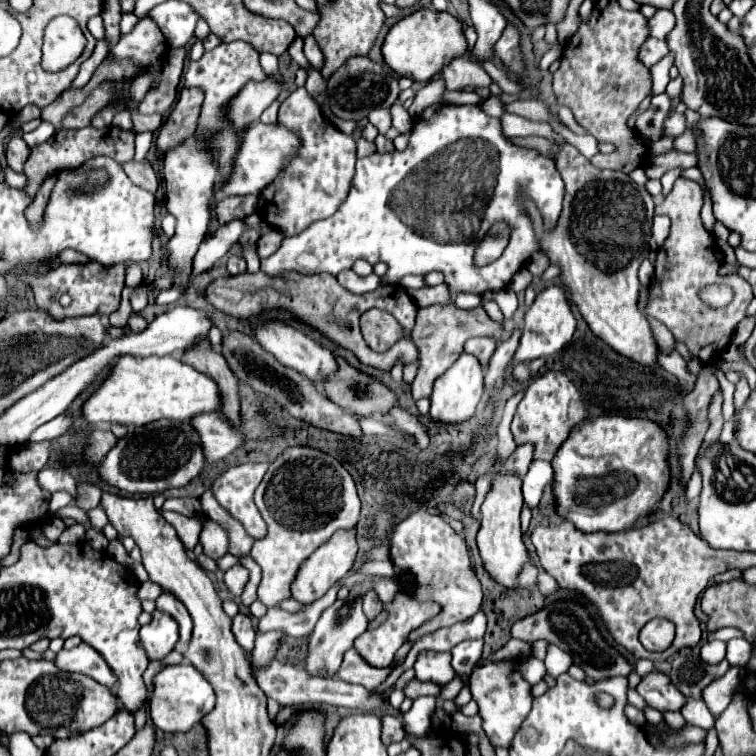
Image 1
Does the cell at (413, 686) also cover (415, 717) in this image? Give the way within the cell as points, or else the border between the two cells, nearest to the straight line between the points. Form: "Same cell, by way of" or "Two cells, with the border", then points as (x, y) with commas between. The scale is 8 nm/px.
Two cells, with the border (413, 701), (416, 700), (416, 698), (421, 697), (435, 696), (438, 698)

